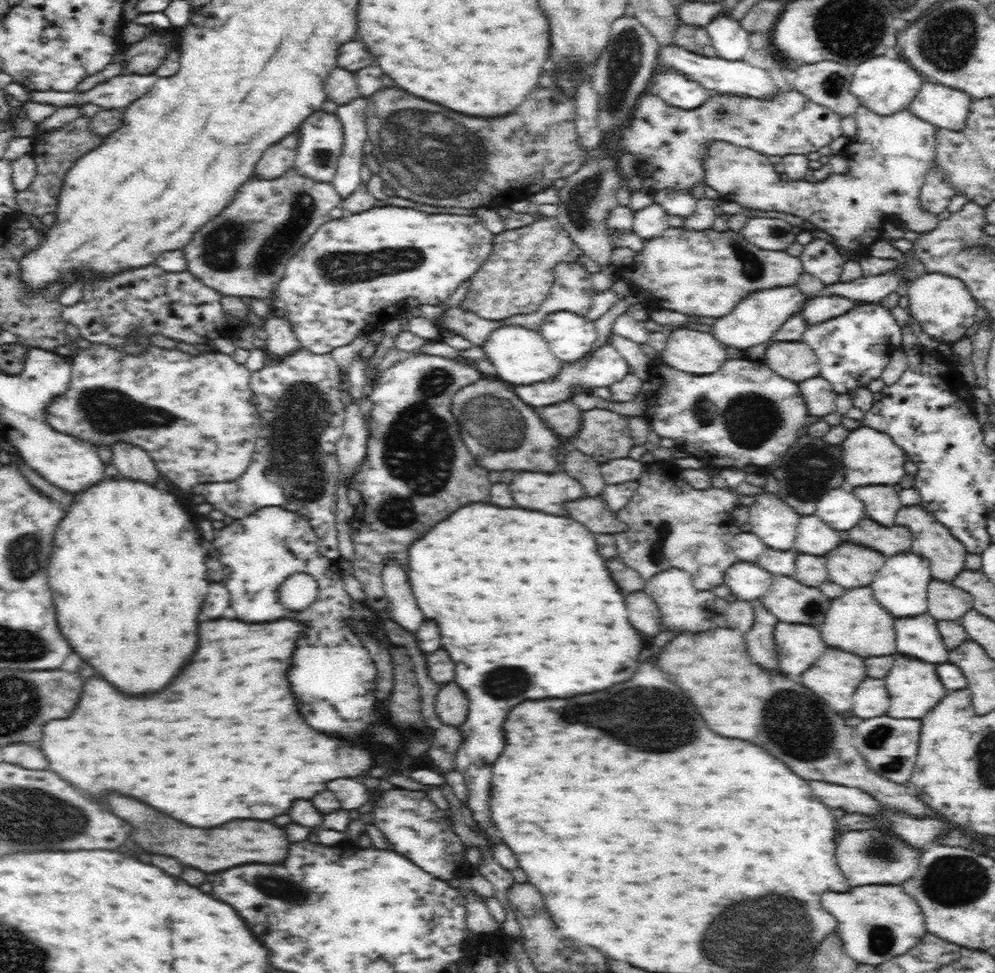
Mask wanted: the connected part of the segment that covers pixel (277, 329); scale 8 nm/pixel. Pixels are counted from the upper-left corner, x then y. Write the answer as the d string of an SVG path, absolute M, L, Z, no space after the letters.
M269 316L262 326L268 334L263 350L272 356L284 357L301 348L291 324L283 318Z

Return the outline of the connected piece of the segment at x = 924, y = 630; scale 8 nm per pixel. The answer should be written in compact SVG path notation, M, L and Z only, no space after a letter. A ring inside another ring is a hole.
M924 614L916 620L900 620L896 624L896 652L912 658L920 658L932 664L948 662L948 650L940 640L936 622Z

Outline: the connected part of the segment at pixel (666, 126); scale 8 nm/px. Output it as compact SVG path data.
M796 89L776 93L773 97L758 99L748 95L736 95L713 92L707 101L692 110L681 109L664 102L652 93L642 94L632 114L630 123L619 133L616 148L620 155L632 154L642 164L642 174L645 186L651 186L659 191L668 189L684 189L692 193L698 182L704 182L704 167L702 162L711 150L713 142L732 144L733 147L743 147L757 151L762 155L787 156L788 154L808 155L820 148L842 138L844 132L840 126L842 115L831 111L827 106L812 102L806 95Z

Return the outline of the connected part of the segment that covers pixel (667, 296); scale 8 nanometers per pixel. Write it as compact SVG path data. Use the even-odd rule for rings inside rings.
M669 226L660 236L644 239L644 244L630 266L619 268L616 279L624 280L634 292L648 292L649 300L660 302L659 308L687 316L726 316L754 291L795 286L805 273L799 257L750 244L740 231L729 228L718 232Z

